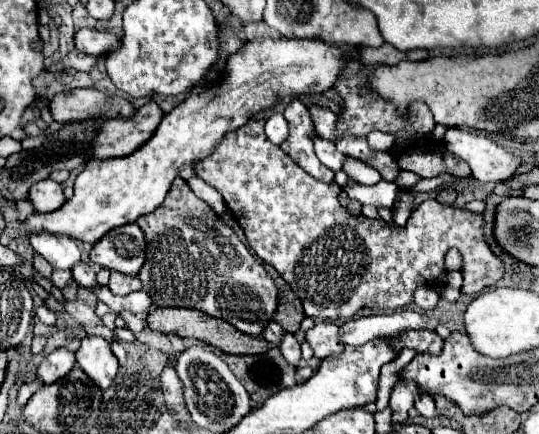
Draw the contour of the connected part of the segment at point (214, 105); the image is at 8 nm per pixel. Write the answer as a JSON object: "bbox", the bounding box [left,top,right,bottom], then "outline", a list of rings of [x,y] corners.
{"bbox":[17,38,353,244],"outline":[[[259,38],[247,42],[243,50],[227,60],[225,80],[219,86],[193,90],[185,102],[163,116],[155,134],[133,154],[113,160],[89,160],[75,180],[73,198],[55,212],[35,212],[19,222],[17,238],[49,232],[95,244],[109,230],[137,222],[139,216],[161,206],[175,176],[185,180],[191,178],[195,174],[193,164],[207,158],[227,132],[243,126],[255,112],[273,108],[273,102],[281,96],[329,90],[335,84],[339,70],[347,64],[345,54],[349,50],[353,48],[327,46],[321,40]]]}

